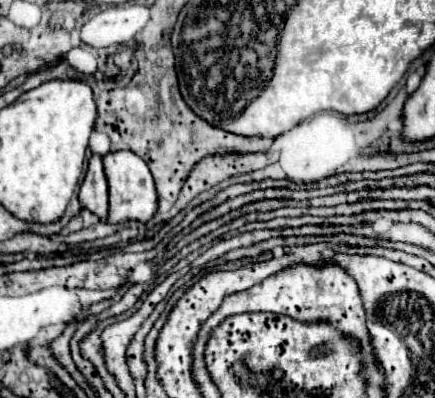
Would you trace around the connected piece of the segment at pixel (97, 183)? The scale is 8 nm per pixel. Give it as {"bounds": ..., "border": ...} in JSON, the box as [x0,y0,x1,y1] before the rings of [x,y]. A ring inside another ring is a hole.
{"bounds":[79,154,109,220],"border":[[[93,154],[79,190],[79,202],[83,208],[97,214],[101,220],[107,220],[107,192],[109,186],[103,172],[103,160],[99,154]]]}

